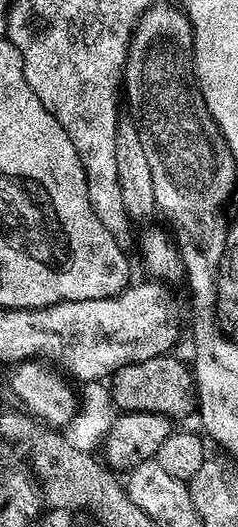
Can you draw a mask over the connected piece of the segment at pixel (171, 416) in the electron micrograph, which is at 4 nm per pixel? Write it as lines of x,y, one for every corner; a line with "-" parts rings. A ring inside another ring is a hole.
166,353
116,371
111,376
114,408
121,413
146,411
152,415
166,415
170,421
178,421
177,419
195,411
195,387
191,382
190,368
188,371
175,356
176,354

